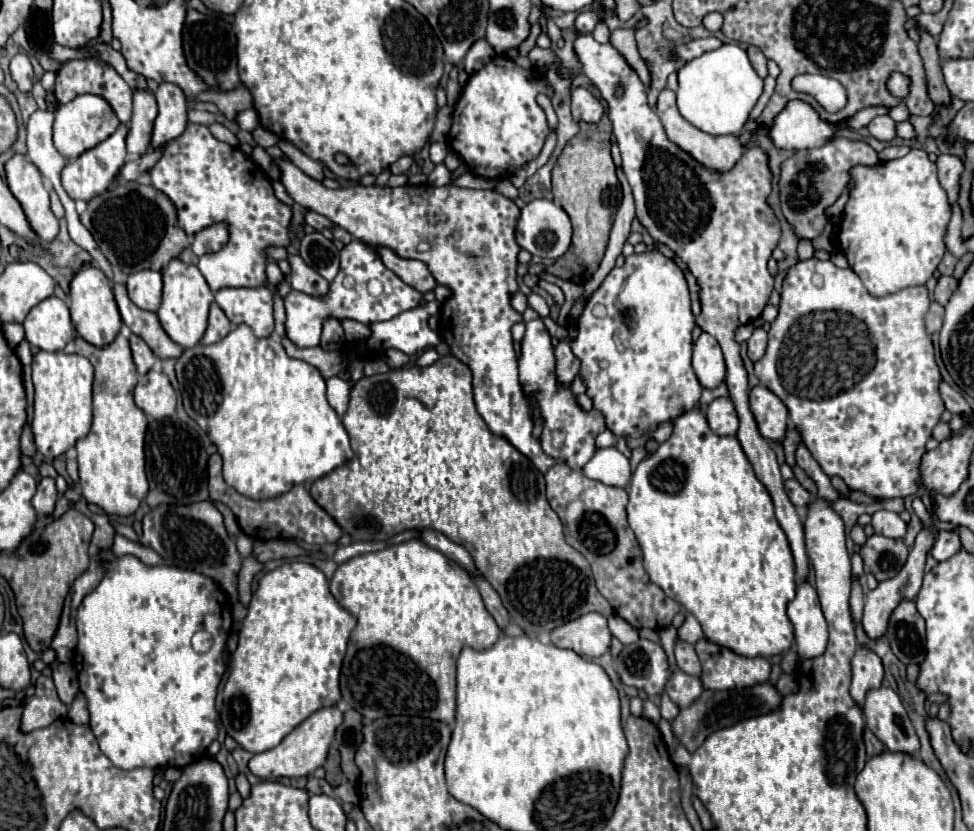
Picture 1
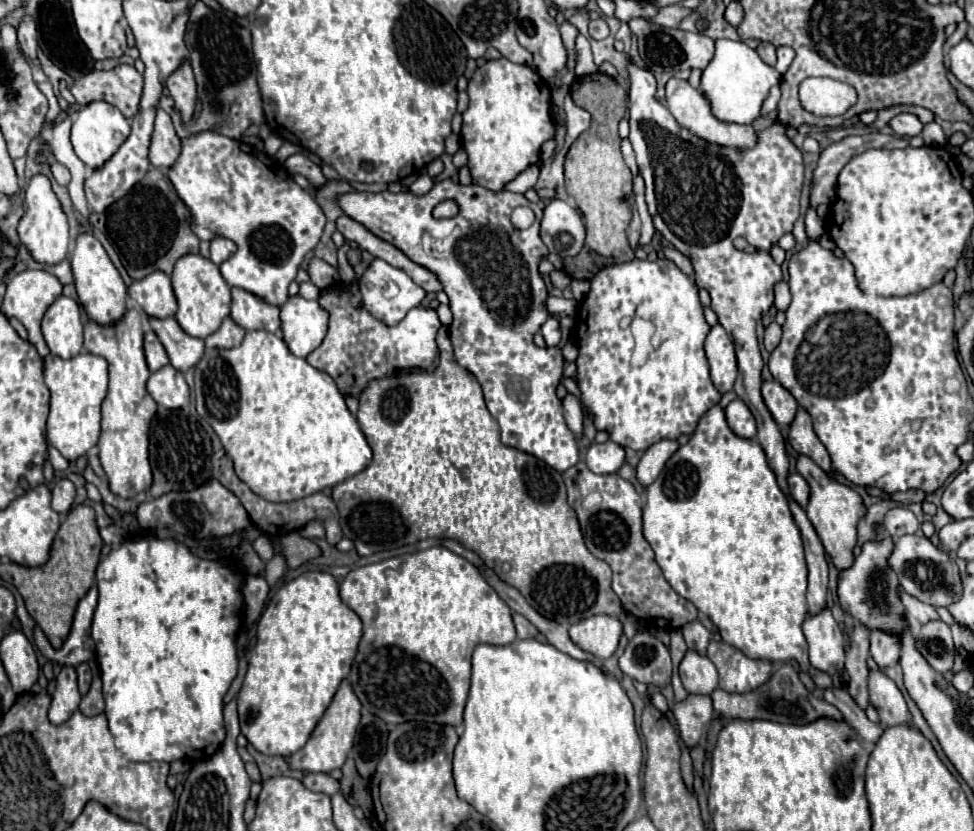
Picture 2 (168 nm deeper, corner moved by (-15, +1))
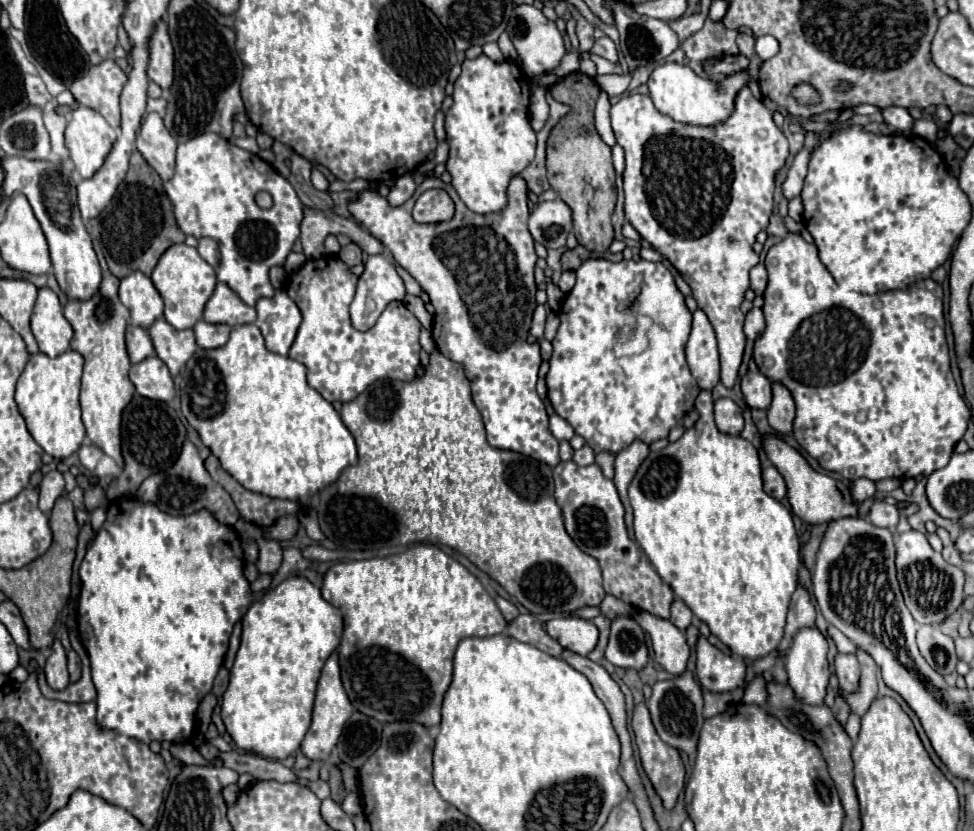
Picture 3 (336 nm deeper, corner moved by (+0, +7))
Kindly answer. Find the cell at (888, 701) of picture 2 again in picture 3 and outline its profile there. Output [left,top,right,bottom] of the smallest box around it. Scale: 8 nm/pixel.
[834,654,860,692]

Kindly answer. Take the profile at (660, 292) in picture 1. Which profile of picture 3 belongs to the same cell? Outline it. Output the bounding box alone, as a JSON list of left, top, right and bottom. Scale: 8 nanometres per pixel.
[546,258,700,454]

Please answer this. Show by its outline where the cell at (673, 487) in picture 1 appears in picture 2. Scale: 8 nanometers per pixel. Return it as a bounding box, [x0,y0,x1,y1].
[643,406,883,744]

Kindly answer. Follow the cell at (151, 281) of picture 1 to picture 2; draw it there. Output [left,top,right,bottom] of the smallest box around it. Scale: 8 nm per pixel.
[129,270,177,318]

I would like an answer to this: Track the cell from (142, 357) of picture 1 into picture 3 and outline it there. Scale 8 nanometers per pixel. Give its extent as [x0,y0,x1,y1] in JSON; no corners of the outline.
[126,326,156,364]

